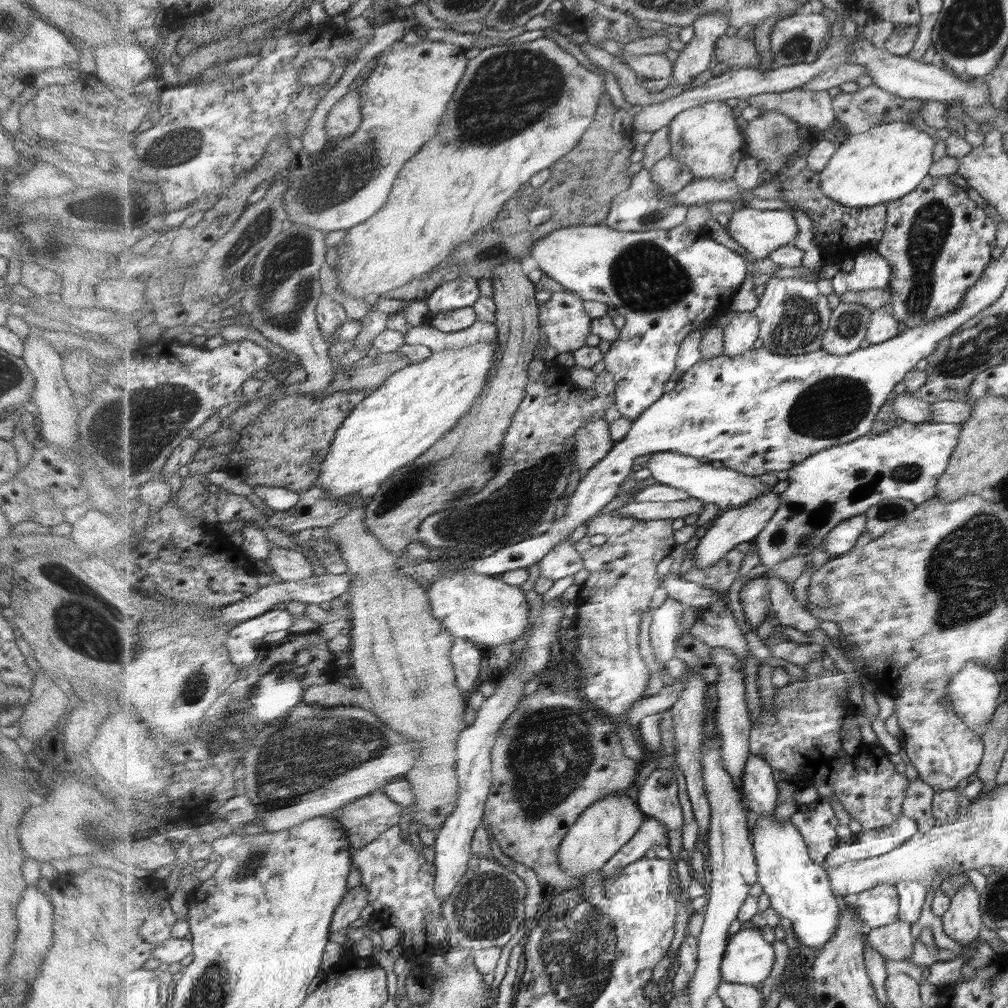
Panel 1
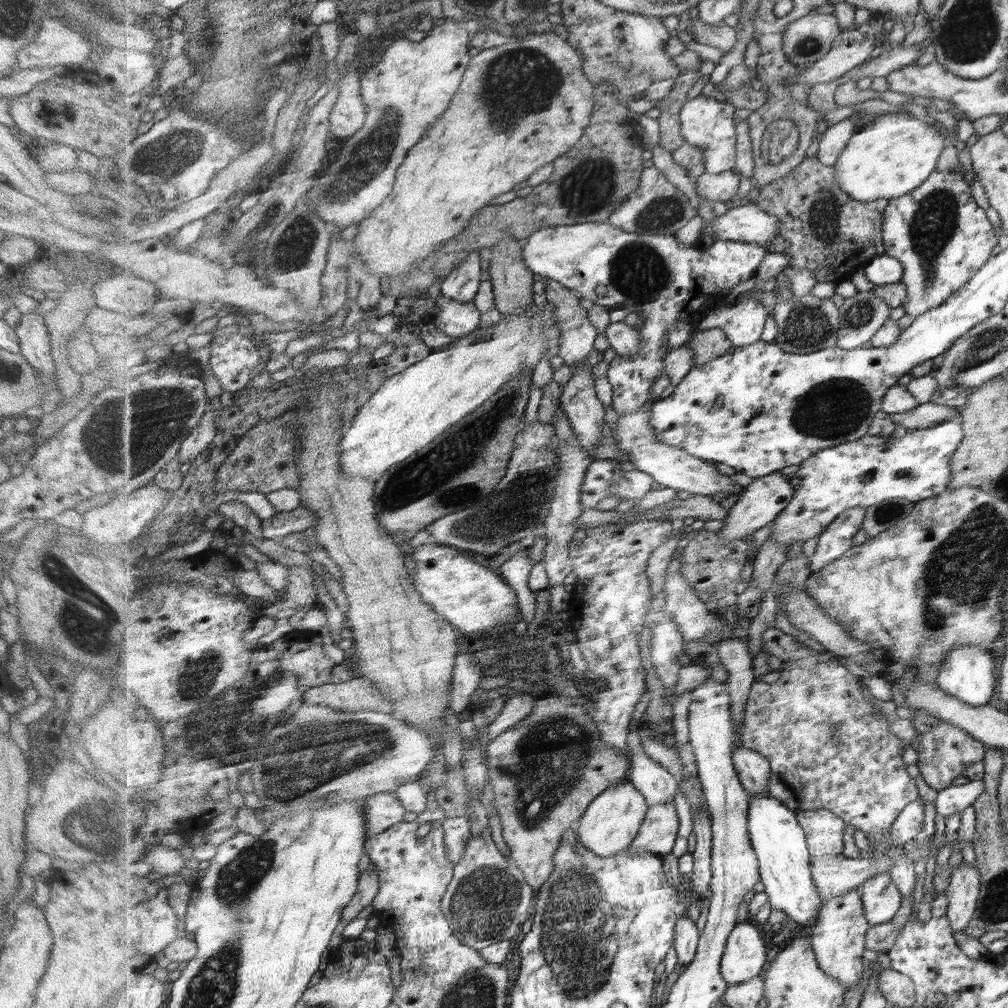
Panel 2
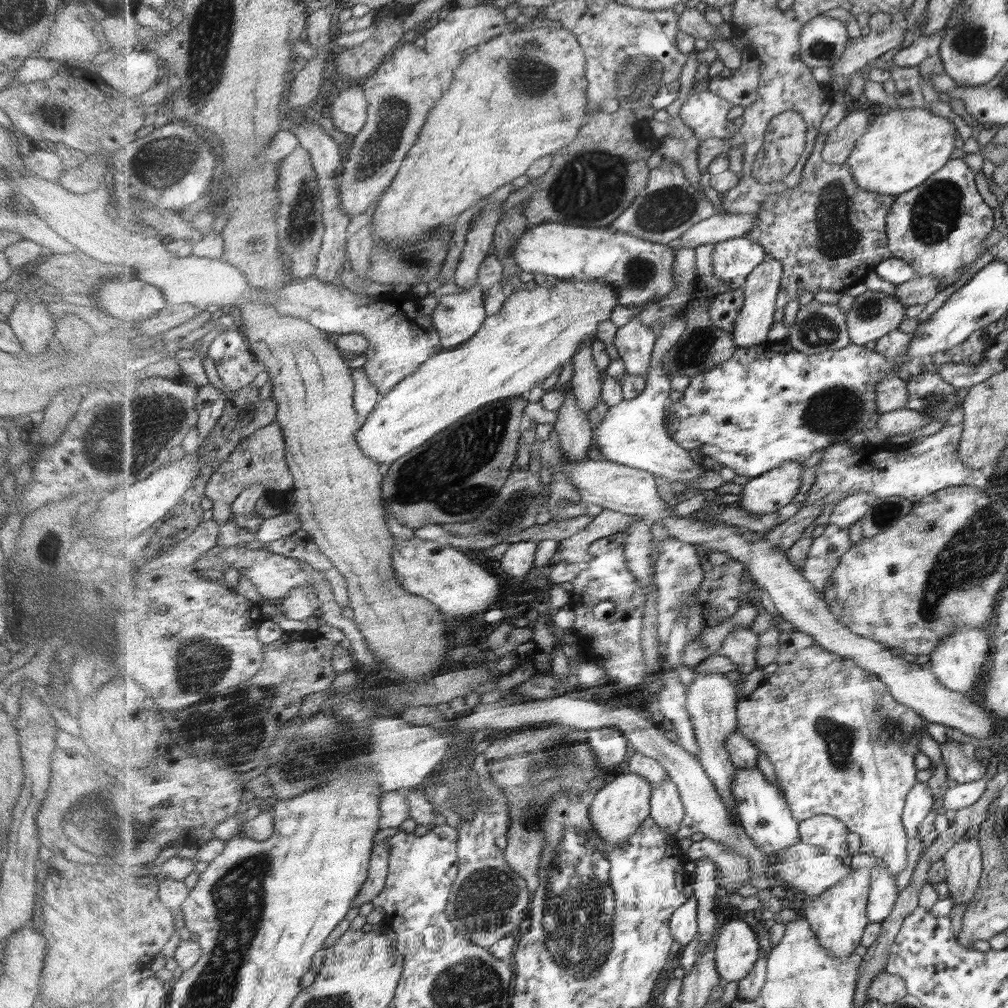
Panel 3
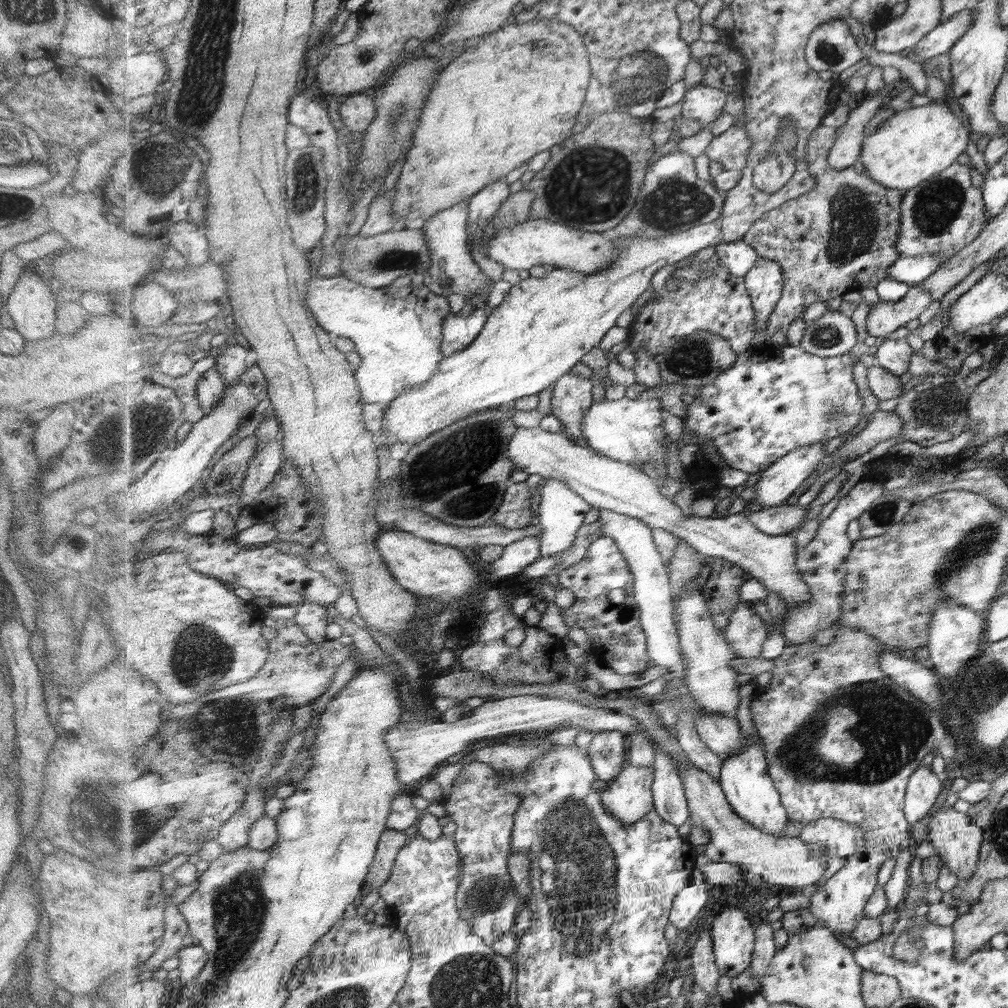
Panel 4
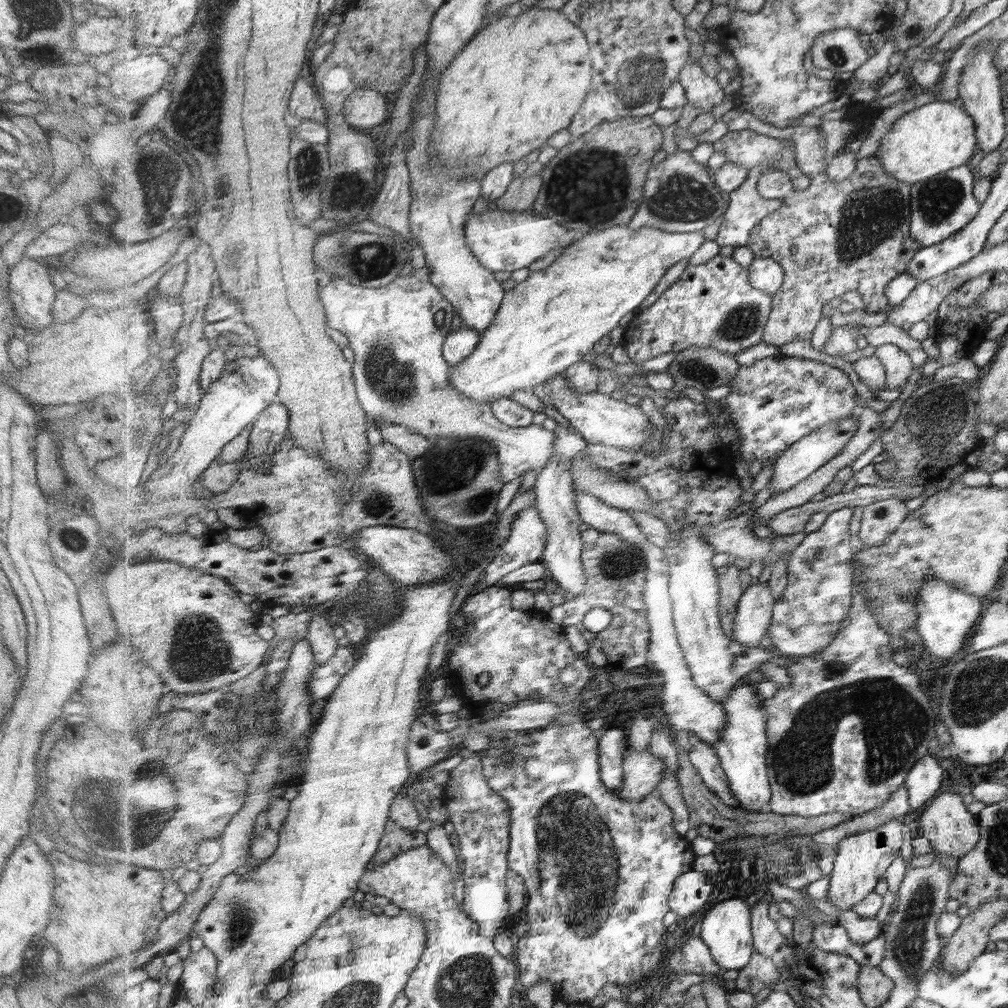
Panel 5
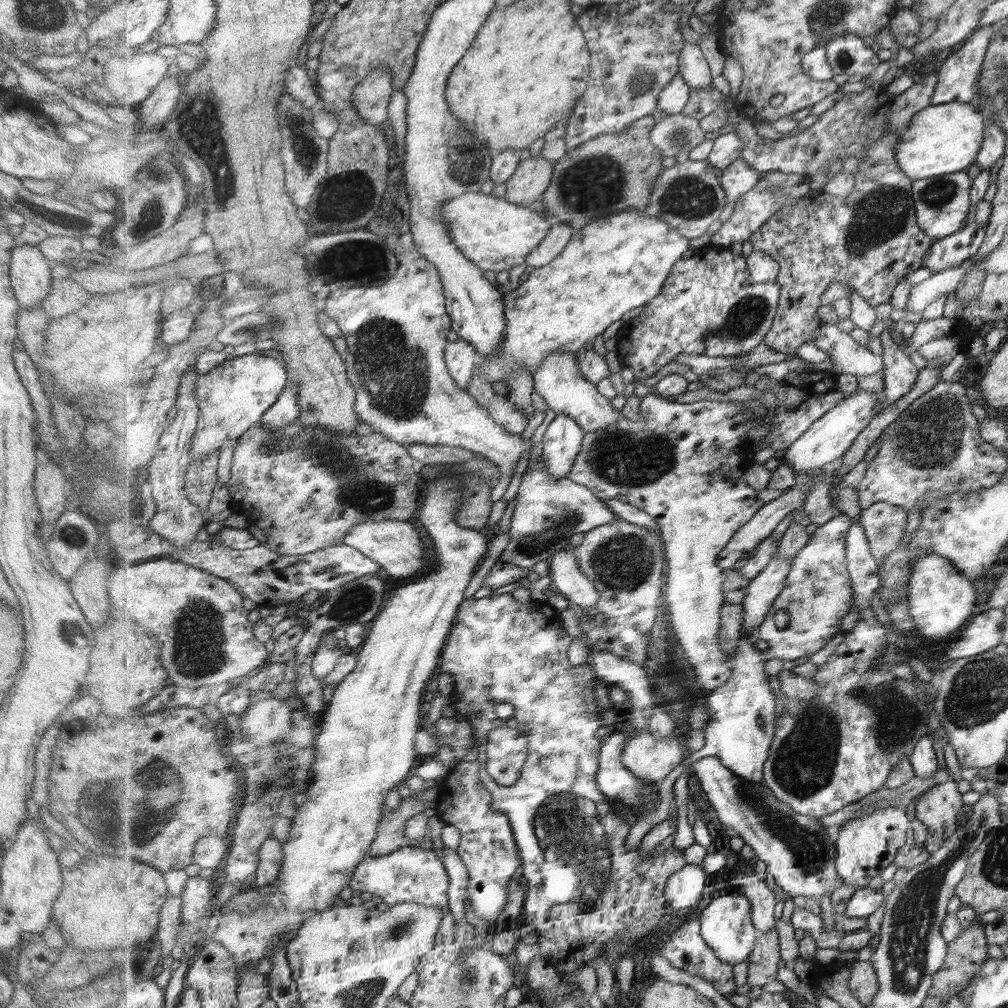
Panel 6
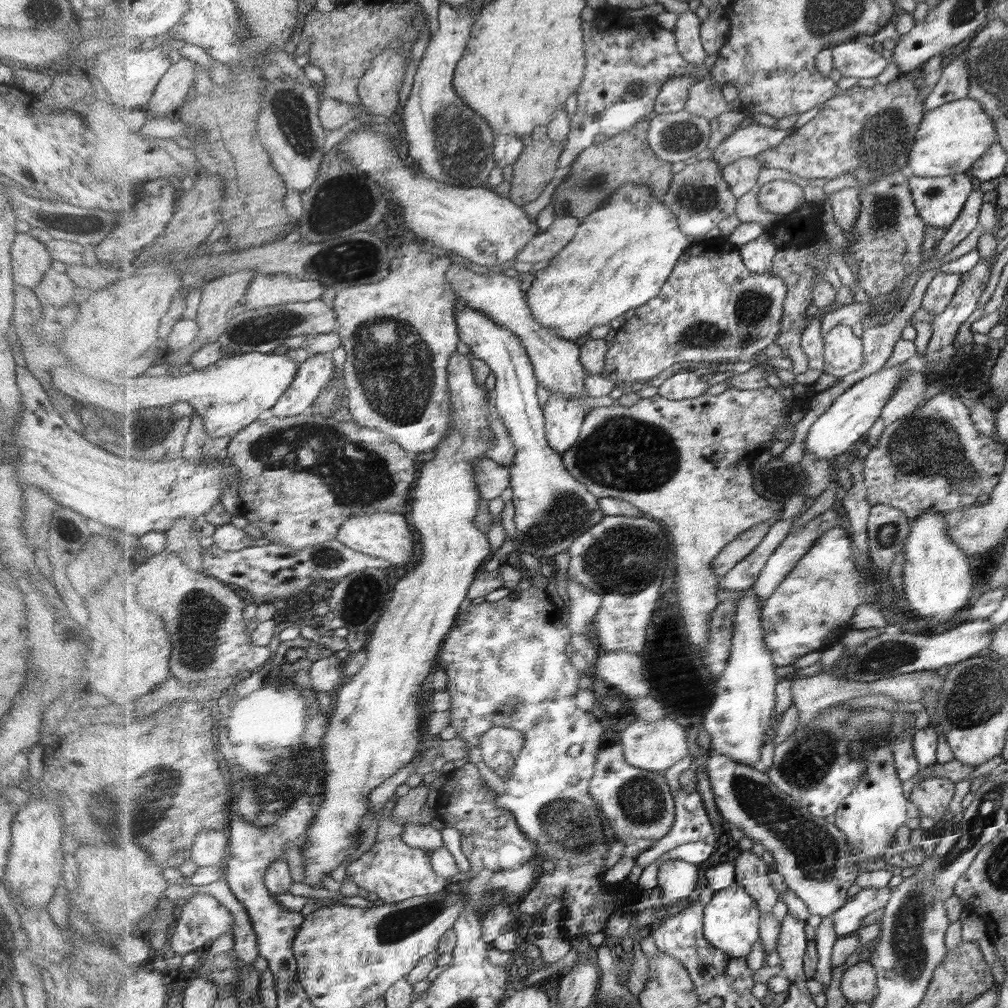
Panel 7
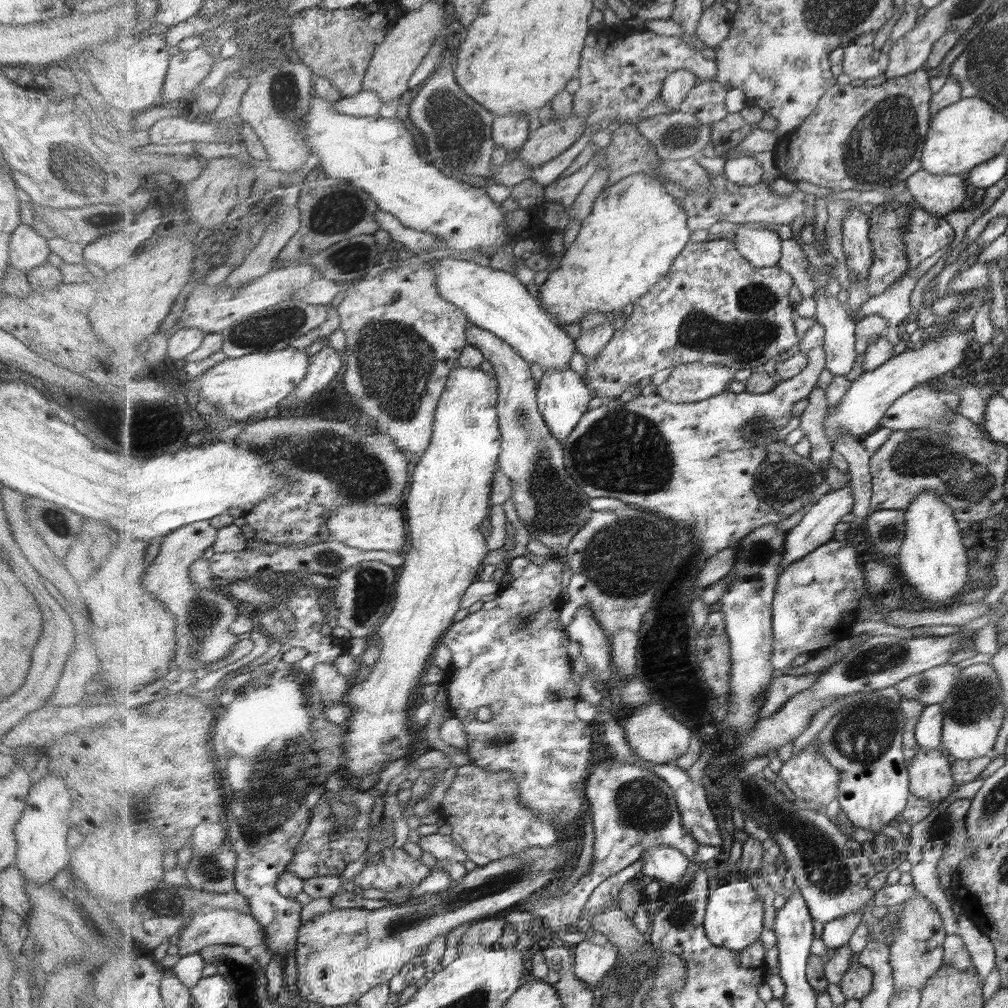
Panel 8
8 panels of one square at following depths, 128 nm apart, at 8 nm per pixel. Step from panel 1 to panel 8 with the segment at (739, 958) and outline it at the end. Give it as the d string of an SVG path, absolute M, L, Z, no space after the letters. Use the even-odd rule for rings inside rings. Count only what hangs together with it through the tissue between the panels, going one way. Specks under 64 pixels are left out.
M739 869L721 879L719 888L709 896L709 908L705 918L705 930L709 932L709 940L715 946L733 950L743 950L755 944L764 928L765 907L756 889L745 878Z

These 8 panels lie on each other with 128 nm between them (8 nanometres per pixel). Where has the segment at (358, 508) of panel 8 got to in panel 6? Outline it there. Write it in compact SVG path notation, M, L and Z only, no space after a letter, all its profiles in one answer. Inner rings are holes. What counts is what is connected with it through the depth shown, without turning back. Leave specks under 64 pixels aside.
M403 520L364 522L354 526L347 533L344 543L380 564L383 576L389 574L393 578L409 578L409 576L415 578L423 574L423 570L429 566L429 562L425 562L425 548L423 548L421 532L411 522Z

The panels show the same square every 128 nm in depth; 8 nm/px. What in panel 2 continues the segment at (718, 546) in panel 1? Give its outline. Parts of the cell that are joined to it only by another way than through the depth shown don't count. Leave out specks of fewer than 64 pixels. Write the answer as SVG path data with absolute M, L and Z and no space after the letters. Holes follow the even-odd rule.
M773 473L769 476L754 479L738 498L729 503L729 516L723 521L723 528L717 532L722 540L738 540L761 530L763 526L771 524L790 505L794 497L796 486L791 486L787 475Z

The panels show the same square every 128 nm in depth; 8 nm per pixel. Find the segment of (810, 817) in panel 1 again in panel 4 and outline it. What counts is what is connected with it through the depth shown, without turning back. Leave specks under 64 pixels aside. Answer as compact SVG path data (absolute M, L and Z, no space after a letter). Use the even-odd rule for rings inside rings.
M821 818L805 826L799 837L808 845L822 847L829 858L839 856L845 859L866 850L865 835L859 825L835 818Z

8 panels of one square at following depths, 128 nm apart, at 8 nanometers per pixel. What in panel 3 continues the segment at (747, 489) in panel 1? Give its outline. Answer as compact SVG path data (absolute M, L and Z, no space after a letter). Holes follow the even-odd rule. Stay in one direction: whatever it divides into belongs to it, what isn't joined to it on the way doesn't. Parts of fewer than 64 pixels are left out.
M675 320L667 324L667 328L663 330L663 336L657 338L650 364L651 374L646 376L646 390L643 390L638 398L608 408L601 425L594 429L593 434L600 452L610 461L646 470L670 483L682 482L690 487L708 468L702 461L693 460L690 450L683 448L674 438L671 438L667 430L666 408L672 389L672 377L662 365L662 357L681 341L685 333L687 333L685 320Z

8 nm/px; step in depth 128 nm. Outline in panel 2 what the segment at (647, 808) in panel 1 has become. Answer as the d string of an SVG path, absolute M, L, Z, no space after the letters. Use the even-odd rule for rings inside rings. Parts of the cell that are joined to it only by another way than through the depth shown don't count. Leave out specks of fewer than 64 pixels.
M645 691L641 700L639 700L639 704L635 706L633 720L629 724L627 747L631 756L627 780L641 791L643 797L647 799L647 805L651 808L673 801L675 794L677 794L677 788L680 787L680 782L667 768L651 758L641 746L638 725L639 721L644 718L649 700L650 693Z

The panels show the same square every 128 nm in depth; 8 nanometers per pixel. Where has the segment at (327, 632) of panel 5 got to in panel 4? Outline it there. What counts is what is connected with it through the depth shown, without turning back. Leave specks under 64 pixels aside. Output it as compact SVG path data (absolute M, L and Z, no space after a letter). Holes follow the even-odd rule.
M306 602L295 606L294 619L305 634L314 643L323 644L327 639L327 626L331 624L331 616L328 615L327 607L316 602Z

